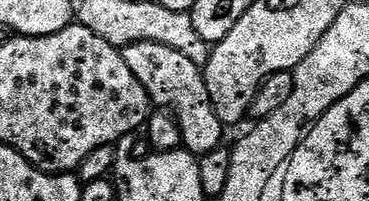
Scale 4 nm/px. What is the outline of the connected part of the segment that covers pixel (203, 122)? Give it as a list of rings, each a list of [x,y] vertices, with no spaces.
[[[131,43],[121,50],[123,63],[131,67],[131,75],[143,83],[150,102],[172,113],[179,123],[182,146],[194,155],[210,153],[222,148],[221,141],[227,127],[215,115],[215,107],[207,95],[207,83],[202,66],[191,63],[187,55],[175,51],[175,47],[163,47],[163,43]]]

